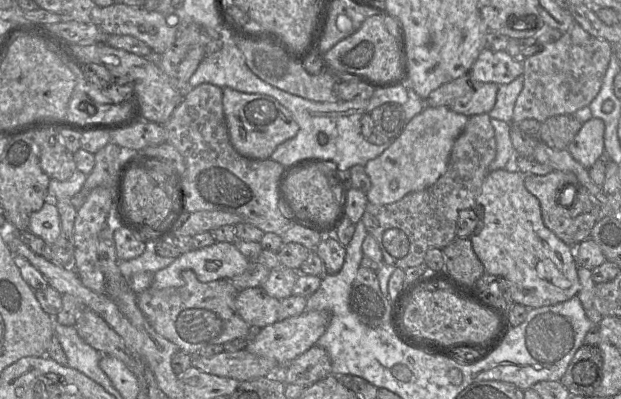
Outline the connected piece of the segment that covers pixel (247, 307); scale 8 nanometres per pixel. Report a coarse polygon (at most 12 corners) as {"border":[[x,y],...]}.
{"border":[[262,287],[239,291],[238,315],[252,329],[279,321],[280,300]]}

